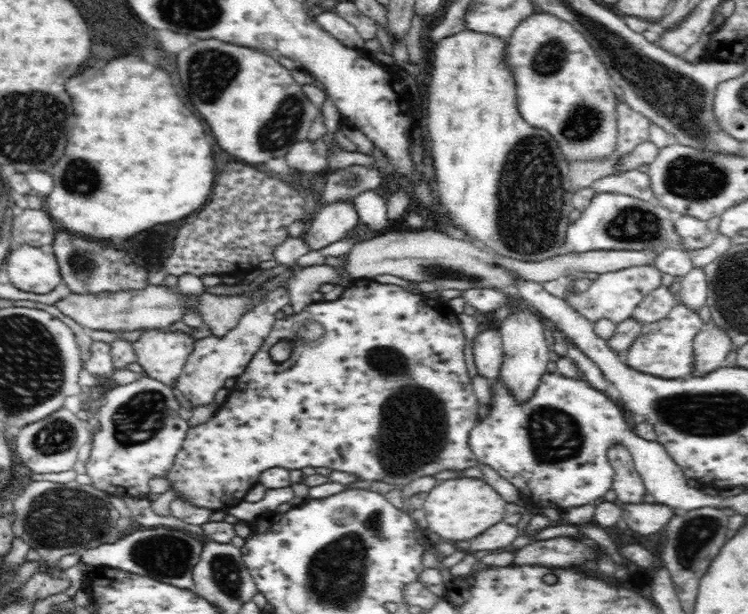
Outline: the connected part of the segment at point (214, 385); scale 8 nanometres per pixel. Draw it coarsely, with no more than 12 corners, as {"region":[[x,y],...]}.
{"region":[[280,286],[221,338],[197,340],[174,386],[193,408],[243,373],[289,303]]}

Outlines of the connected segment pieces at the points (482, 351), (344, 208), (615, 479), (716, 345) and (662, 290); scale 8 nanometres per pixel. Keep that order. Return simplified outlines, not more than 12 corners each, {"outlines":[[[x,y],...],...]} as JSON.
{"outlines":[[[500,331],[478,333],[473,352],[478,374],[496,380],[504,356]],[[352,198],[324,205],[301,237],[312,251],[358,227]],[[612,444],[611,488],[643,504],[647,488],[628,447]],[[711,319],[693,343],[694,376],[720,369],[732,350],[731,336]],[[661,285],[635,306],[638,322],[662,320],[680,302]]]}

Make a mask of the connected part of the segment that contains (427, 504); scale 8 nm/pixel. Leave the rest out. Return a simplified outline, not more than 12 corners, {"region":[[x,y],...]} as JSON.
{"region":[[482,479],[439,482],[423,511],[436,534],[470,540],[504,520]]}

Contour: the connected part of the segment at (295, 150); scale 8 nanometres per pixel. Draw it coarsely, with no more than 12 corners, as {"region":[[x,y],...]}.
{"region":[[322,139],[295,142],[283,157],[304,174],[328,169]]}

